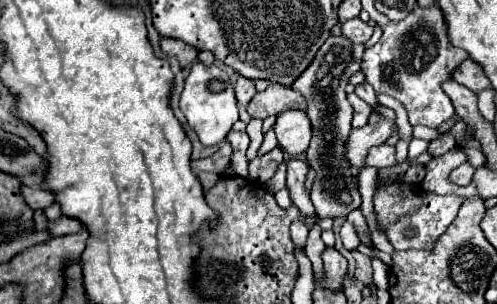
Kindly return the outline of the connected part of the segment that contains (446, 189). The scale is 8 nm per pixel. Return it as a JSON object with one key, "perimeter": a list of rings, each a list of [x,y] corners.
{"perimeter":[[[451,149],[440,157],[433,158],[426,167],[426,176],[420,187],[437,195],[455,194],[462,197],[478,195],[474,183],[467,186],[453,184],[449,175],[458,165],[467,161],[461,149]]]}

